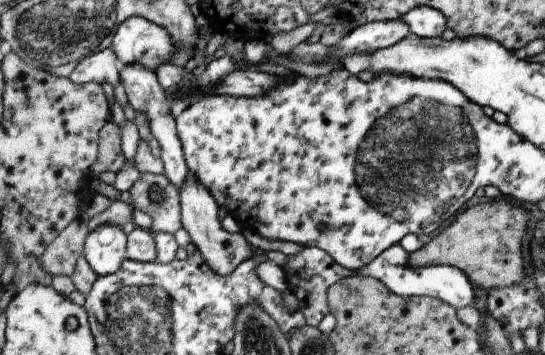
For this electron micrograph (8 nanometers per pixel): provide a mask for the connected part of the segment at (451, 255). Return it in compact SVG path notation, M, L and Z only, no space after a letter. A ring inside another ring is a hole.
M502 196L490 202L482 202L462 210L444 230L427 244L409 254L410 267L450 265L461 270L474 287L486 289L512 287L522 282L523 268L520 242L527 229L526 210L515 206L512 200Z

